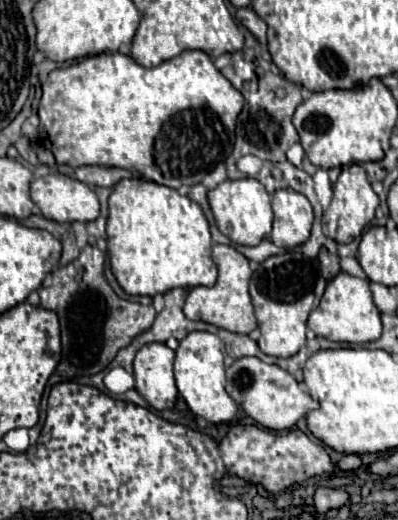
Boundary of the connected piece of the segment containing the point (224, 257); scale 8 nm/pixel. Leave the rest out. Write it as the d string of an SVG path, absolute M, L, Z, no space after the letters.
M215 244L213 246L213 262L219 268L217 282L211 288L203 288L203 286L191 288L189 296L185 300L183 312L189 320L203 320L207 324L225 328L229 332L249 334L251 330L257 328L257 320L253 314L251 296L249 296L249 280L253 274L249 268L249 260L245 256L241 256L241 252L237 252L233 246Z

